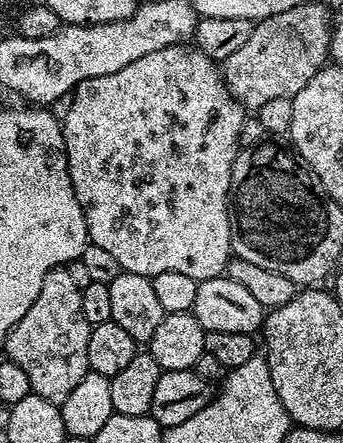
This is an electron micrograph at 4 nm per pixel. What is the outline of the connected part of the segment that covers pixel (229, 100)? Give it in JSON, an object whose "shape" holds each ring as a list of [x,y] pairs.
{"shape":[[[187,45],[167,46],[158,52],[150,52],[134,64],[126,64],[126,68],[118,68],[118,72],[110,72],[106,76],[94,76],[77,84],[71,91],[72,103],[68,111],[62,114],[62,129],[64,132],[64,151],[68,157],[68,171],[74,188],[74,196],[78,196],[78,204],[84,213],[88,241],[98,244],[105,252],[110,252],[114,260],[118,260],[121,271],[125,274],[137,274],[153,278],[158,272],[183,272],[196,282],[205,282],[211,278],[226,276],[234,280],[234,284],[242,284],[246,292],[251,292],[254,300],[265,308],[281,306],[289,302],[298,292],[295,282],[286,280],[286,276],[278,276],[278,272],[270,272],[270,268],[262,268],[259,264],[250,264],[250,260],[242,260],[233,256],[232,241],[230,240],[230,176],[234,168],[234,160],[238,153],[239,133],[246,114],[239,102],[232,97],[228,87],[224,84],[221,67],[205,56],[201,50],[189,48]]]}

